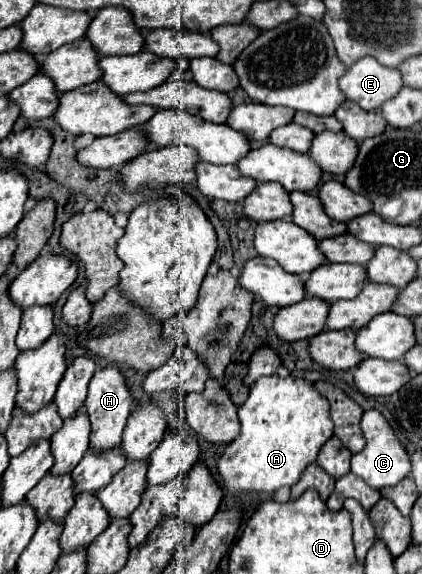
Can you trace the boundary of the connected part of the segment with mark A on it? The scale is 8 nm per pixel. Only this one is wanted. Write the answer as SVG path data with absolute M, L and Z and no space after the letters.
M262 376L252 388L248 400L238 410L242 432L228 444L218 460L218 472L224 488L234 496L242 492L274 492L298 482L304 468L316 462L320 448L334 434L330 404L312 382L304 378Z

